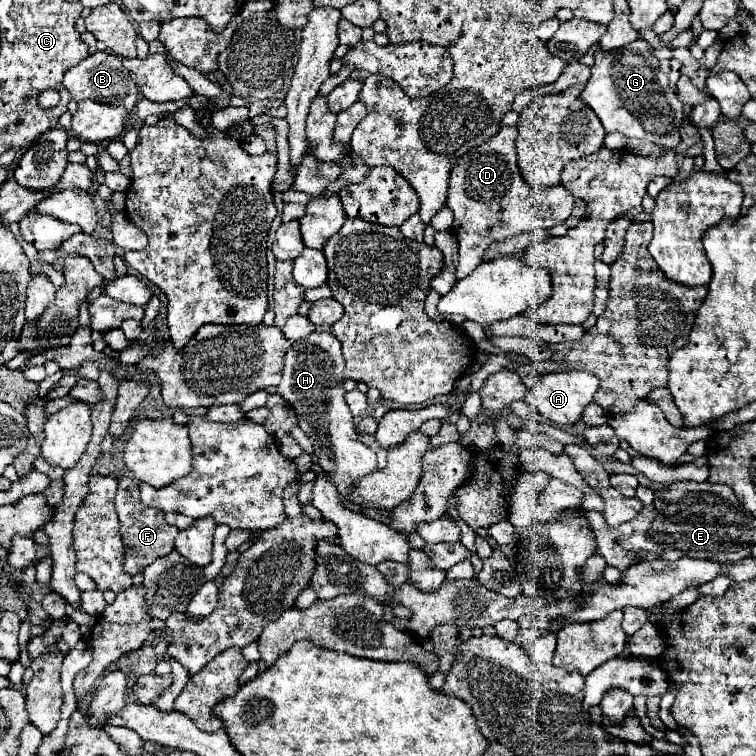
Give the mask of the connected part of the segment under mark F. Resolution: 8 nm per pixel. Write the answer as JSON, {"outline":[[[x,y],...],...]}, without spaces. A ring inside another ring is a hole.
{"outline":[[[128,477],[120,479],[118,493],[116,493],[116,509],[118,509],[118,517],[120,517],[120,525],[122,525],[124,545],[126,545],[126,549],[130,549],[134,553],[126,559],[126,571],[130,571],[130,575],[136,575],[138,571],[142,571],[144,567],[154,563],[158,557],[164,557],[174,551],[174,539],[178,535],[178,529],[166,523],[162,511],[142,505],[138,481],[128,479]]]}

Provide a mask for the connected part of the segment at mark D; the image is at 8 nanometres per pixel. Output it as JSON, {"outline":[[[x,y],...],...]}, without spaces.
{"outline":[[[502,125],[498,135],[488,143],[468,151],[450,173],[448,207],[454,213],[452,233],[460,243],[456,277],[464,279],[474,271],[484,257],[484,251],[494,241],[504,241],[524,231],[550,229],[564,223],[574,207],[574,197],[562,185],[550,189],[534,189],[526,183],[516,165],[516,127]]]}

